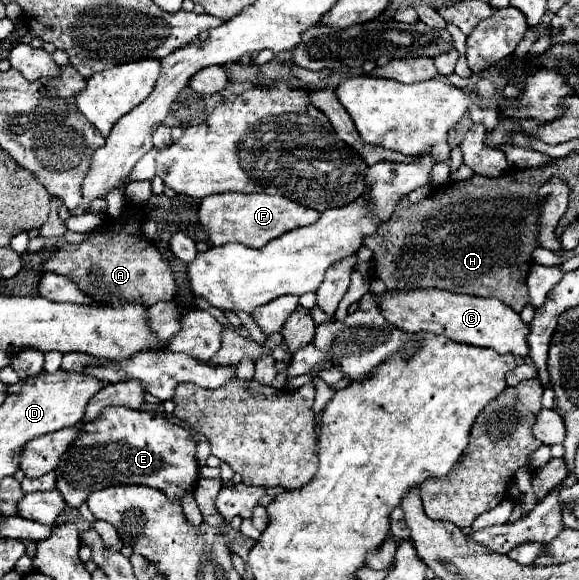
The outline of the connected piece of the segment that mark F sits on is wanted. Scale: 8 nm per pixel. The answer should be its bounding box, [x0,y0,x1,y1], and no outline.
[198,191,320,249]

